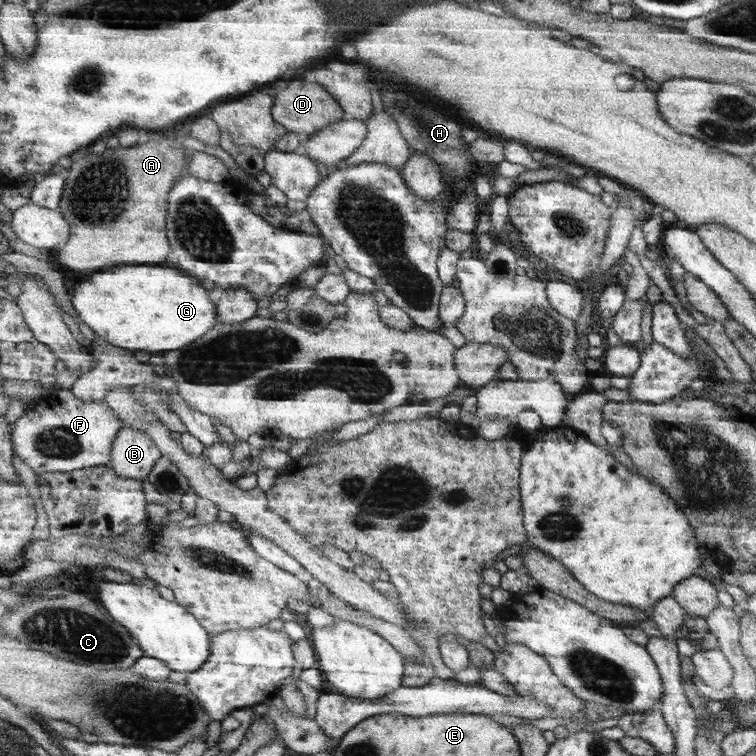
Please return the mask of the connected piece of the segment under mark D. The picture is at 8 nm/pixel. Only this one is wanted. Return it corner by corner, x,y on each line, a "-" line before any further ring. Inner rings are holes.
312,79
295,80
291,84
286,84
285,90
274,93
274,95
275,101
272,109
274,120
283,124
290,132
302,137
311,137
346,118
346,112
340,102

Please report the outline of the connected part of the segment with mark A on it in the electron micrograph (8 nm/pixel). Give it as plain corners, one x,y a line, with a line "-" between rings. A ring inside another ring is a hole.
163,134
156,135
154,139
151,139
145,144
137,144
137,146
131,146
131,148
125,148
125,146
119,144
118,148
105,149
101,154
95,154
95,152
88,153
85,157
77,160
72,164
70,174
66,179
66,185
64,190
64,199
61,201
60,211
64,213
66,220
71,224
73,228
73,236
69,239
66,246
56,250
58,260
65,269
71,269
77,272
83,272
83,275
91,274
91,272
97,272
97,270
103,270
103,268
113,268
117,264
163,264
167,262
169,254
171,254
171,246
169,246
169,240
167,240
167,208
169,208
169,196
171,190
175,186
175,182
179,180
183,174
188,174
188,150
179,148
171,148
171,139
166,138

